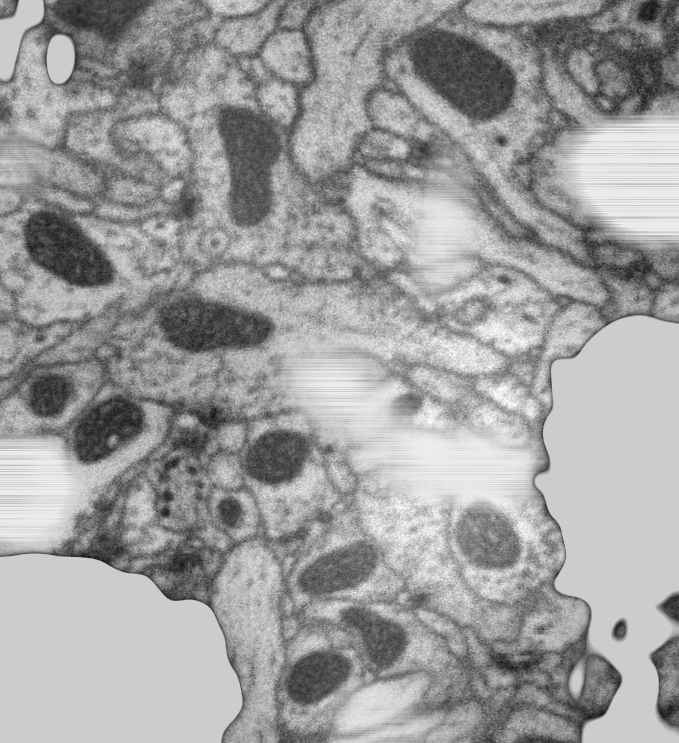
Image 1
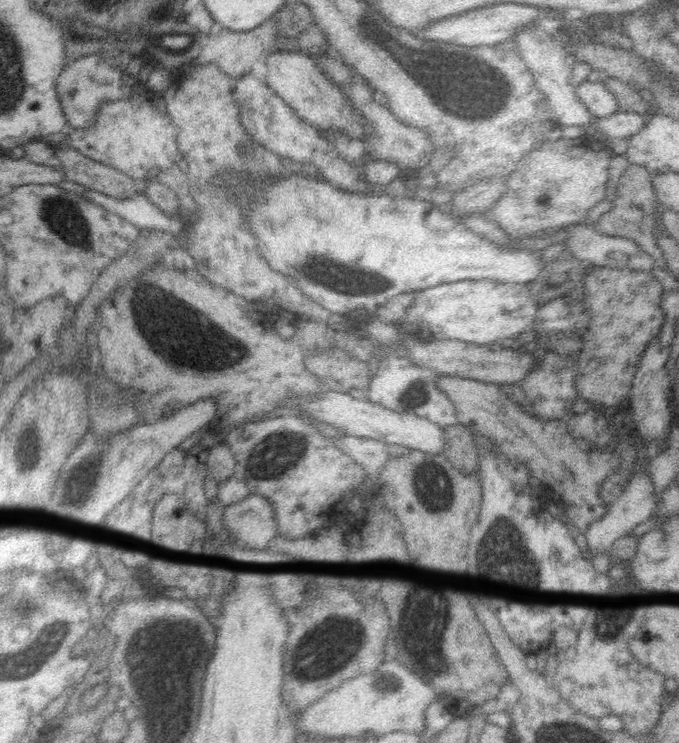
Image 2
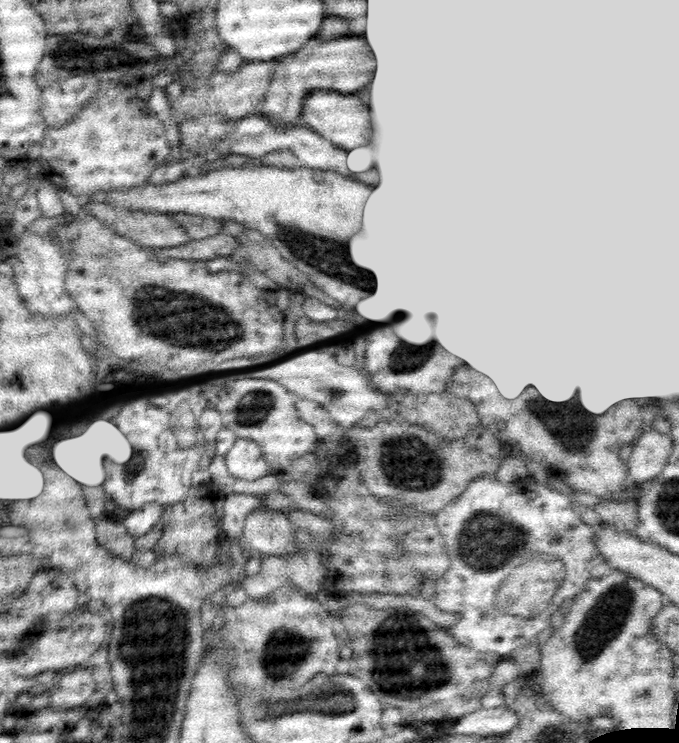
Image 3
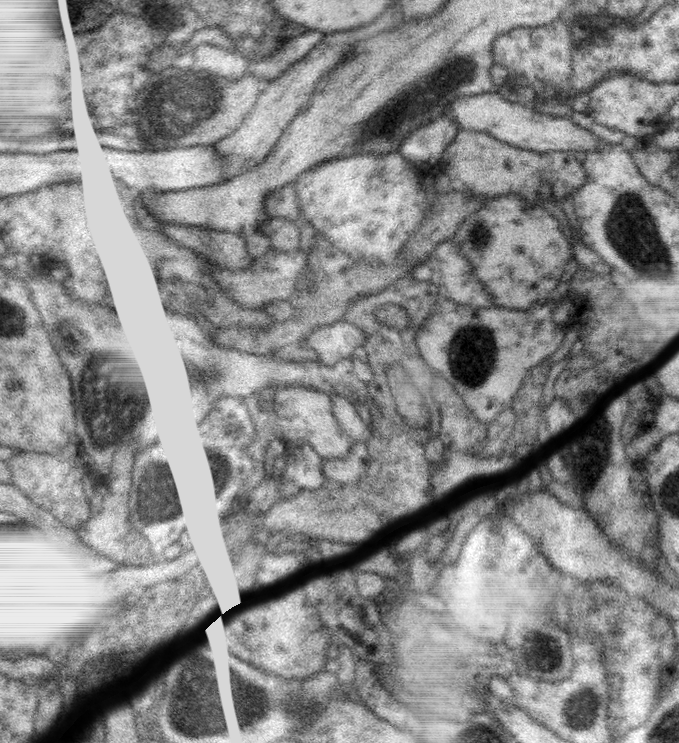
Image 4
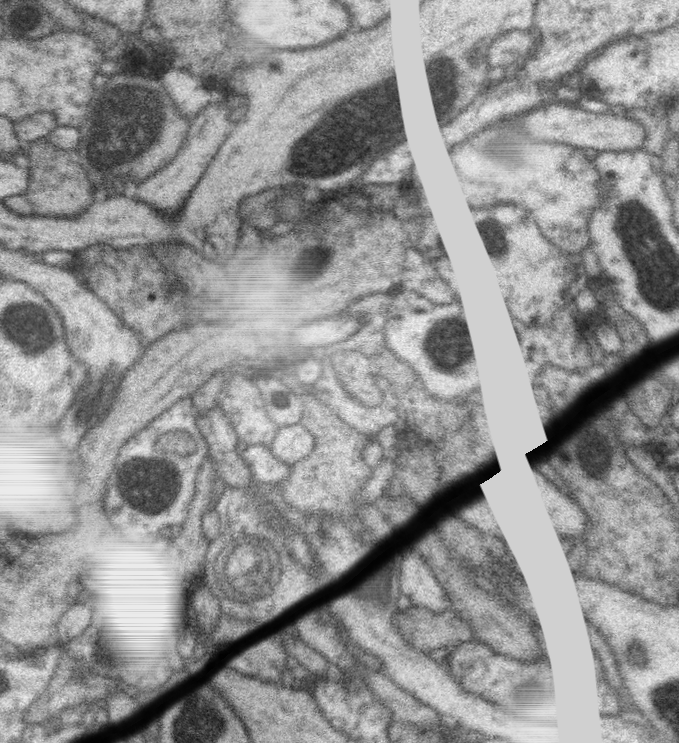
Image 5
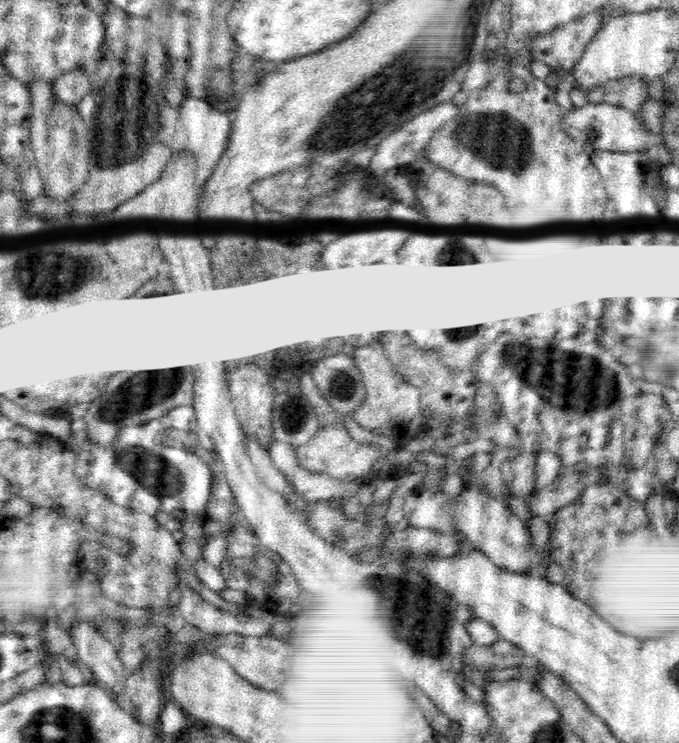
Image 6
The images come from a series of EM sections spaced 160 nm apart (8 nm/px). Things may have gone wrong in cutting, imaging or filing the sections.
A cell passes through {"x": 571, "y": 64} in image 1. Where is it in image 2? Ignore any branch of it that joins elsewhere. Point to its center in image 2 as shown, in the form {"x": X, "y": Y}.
{"x": 601, "y": 102}

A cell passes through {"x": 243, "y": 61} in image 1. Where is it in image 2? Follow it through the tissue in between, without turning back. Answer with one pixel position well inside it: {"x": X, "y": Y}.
{"x": 267, "y": 119}

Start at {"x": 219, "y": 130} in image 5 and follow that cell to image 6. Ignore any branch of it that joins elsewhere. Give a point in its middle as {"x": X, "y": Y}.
{"x": 408, "y": 625}

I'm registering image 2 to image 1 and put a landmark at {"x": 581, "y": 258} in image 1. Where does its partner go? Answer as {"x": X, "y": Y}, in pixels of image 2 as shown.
{"x": 563, "y": 247}

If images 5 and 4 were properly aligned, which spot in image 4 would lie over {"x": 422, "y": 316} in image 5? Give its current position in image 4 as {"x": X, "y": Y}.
{"x": 447, "y": 309}

